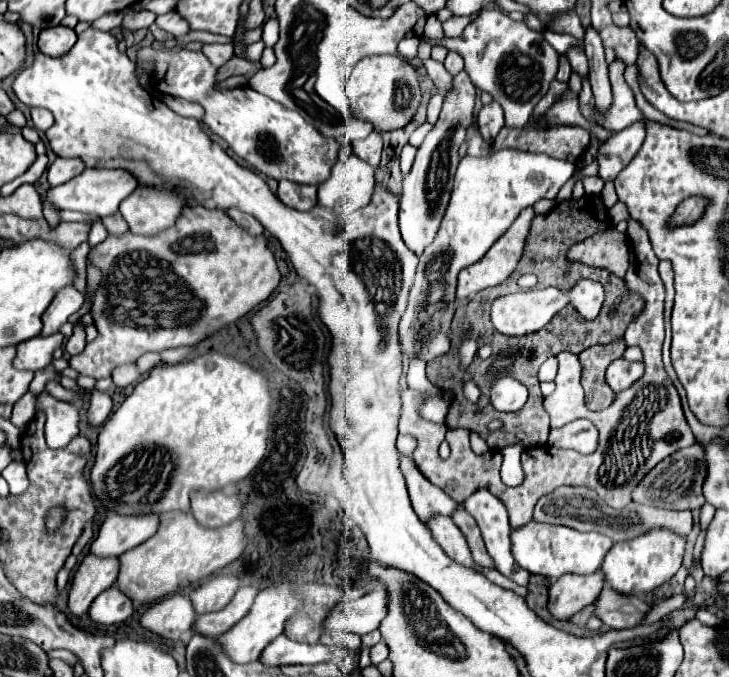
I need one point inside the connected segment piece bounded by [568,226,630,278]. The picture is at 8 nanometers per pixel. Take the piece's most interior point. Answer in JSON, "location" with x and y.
{"location":[608,249]}

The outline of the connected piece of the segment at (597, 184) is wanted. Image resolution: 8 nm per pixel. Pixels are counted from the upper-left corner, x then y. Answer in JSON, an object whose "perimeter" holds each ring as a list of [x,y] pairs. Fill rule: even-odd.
{"perimeter":[[[586,176],[582,178],[586,194],[600,195],[605,182],[599,176]]]}

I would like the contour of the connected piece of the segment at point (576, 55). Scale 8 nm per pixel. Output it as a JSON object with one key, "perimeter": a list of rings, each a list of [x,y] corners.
{"perimeter":[[[572,48],[572,50],[568,52],[568,60],[570,60],[570,64],[572,64],[572,70],[574,70],[580,78],[586,78],[586,76],[588,76],[588,60],[586,60],[586,56],[584,56],[584,50]]]}

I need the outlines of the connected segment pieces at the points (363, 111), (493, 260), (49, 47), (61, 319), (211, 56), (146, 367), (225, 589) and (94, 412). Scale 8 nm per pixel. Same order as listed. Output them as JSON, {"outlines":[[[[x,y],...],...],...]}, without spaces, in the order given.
{"outlines":[[[[388,54],[366,56],[364,60],[360,60],[352,70],[352,76],[348,76],[346,80],[346,94],[356,118],[372,122],[378,132],[404,128],[412,120],[422,98],[414,66],[400,56]]],[[[526,208],[524,212],[520,212],[518,220],[512,222],[512,228],[508,228],[508,232],[504,232],[504,236],[500,236],[500,240],[496,240],[496,244],[476,264],[470,264],[468,268],[464,268],[458,274],[456,300],[464,300],[464,298],[468,298],[468,296],[472,296],[472,294],[476,294],[476,292],[480,292],[484,288],[490,288],[490,286],[498,286],[512,274],[512,270],[516,268],[516,264],[520,260],[520,254],[524,250],[524,242],[526,242],[532,218],[534,218],[534,210],[532,208]]],[[[56,26],[40,32],[38,48],[48,56],[62,56],[76,44],[76,32],[66,26]]],[[[68,284],[68,288],[64,288],[62,292],[56,292],[52,304],[46,308],[44,316],[42,316],[42,336],[50,336],[54,332],[58,332],[58,328],[74,314],[80,310],[80,306],[84,304],[84,296],[72,286]]],[[[206,44],[202,52],[214,66],[222,66],[234,56],[234,46],[232,44]]],[[[150,352],[150,354],[144,354],[144,356],[140,356],[136,364],[138,364],[140,372],[142,372],[142,374],[146,374],[146,372],[150,372],[154,366],[158,366],[158,364],[160,364],[160,356],[158,356],[156,352],[154,352],[154,354]]],[[[214,576],[202,582],[198,588],[188,592],[192,606],[198,614],[208,614],[222,610],[238,590],[238,580],[234,576]]],[[[92,390],[90,396],[90,408],[88,408],[88,424],[100,426],[106,422],[106,418],[112,412],[112,398],[106,392]]]]}

